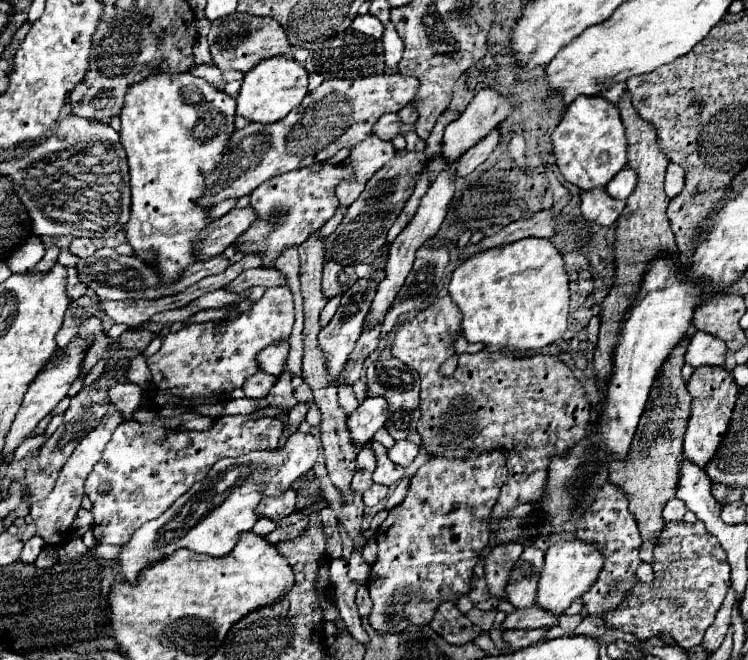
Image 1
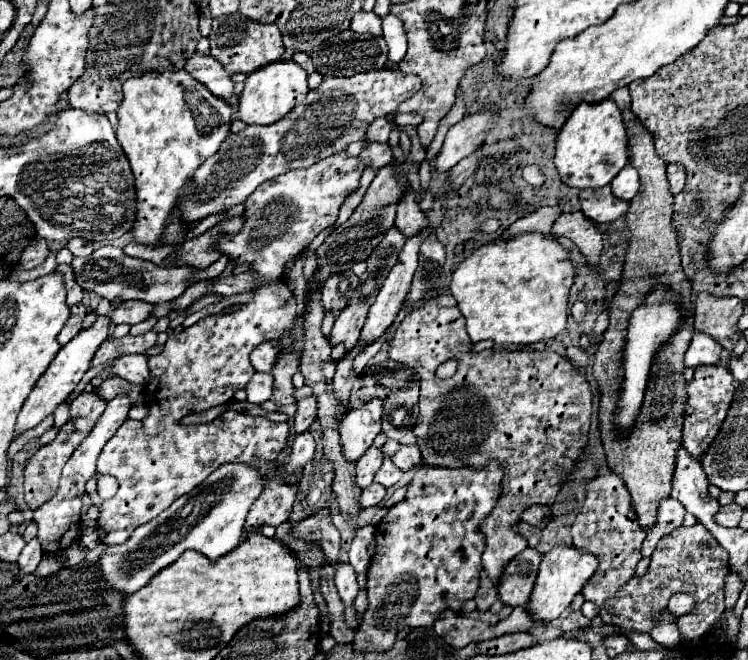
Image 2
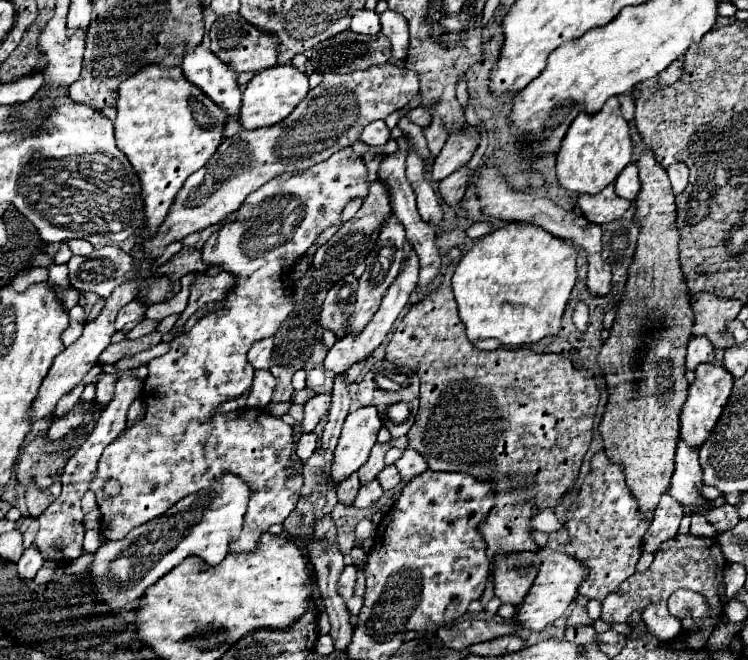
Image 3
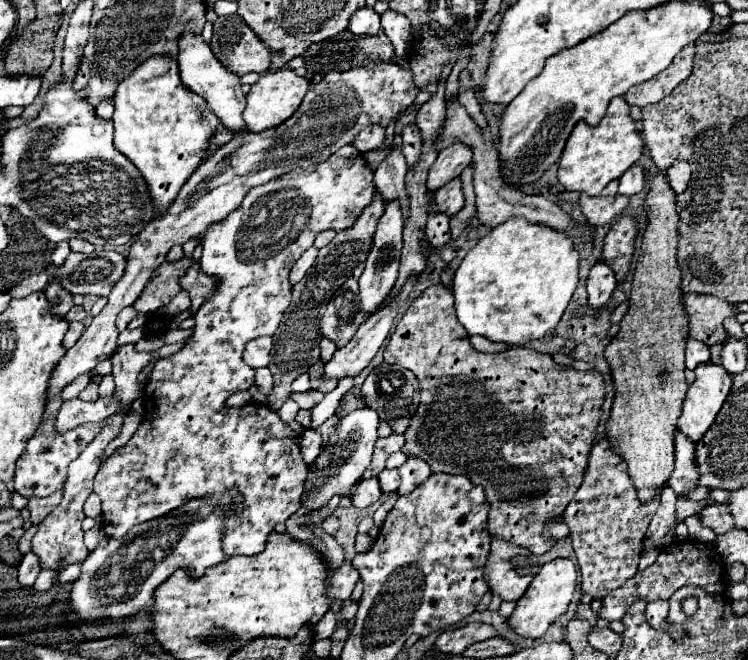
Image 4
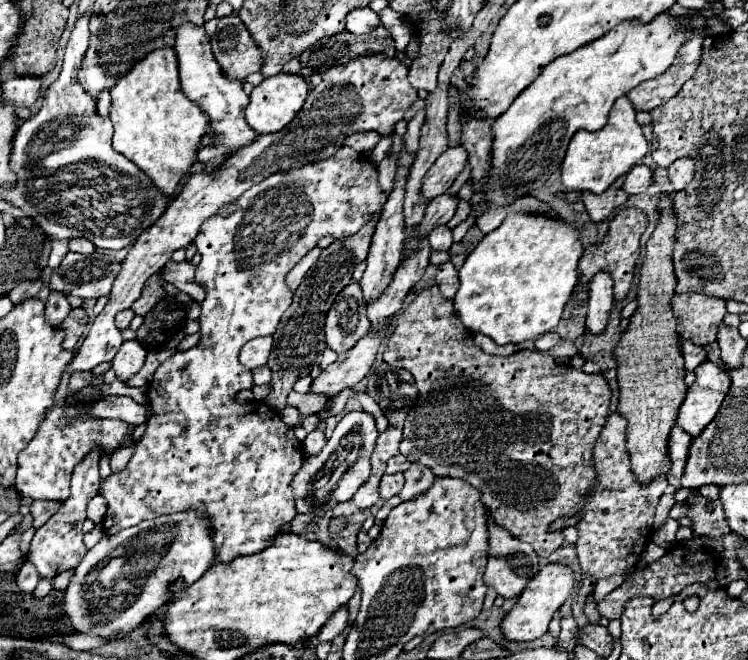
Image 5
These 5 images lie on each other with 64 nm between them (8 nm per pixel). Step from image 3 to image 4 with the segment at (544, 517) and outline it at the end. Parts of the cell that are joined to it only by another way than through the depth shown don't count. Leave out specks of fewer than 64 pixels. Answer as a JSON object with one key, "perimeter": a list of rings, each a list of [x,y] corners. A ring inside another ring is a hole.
{"perimeter":[[[548,518],[544,526],[550,530],[550,534],[552,534],[554,538],[564,538],[564,536],[568,536],[568,526],[566,526],[564,522],[554,522],[552,518]]]}

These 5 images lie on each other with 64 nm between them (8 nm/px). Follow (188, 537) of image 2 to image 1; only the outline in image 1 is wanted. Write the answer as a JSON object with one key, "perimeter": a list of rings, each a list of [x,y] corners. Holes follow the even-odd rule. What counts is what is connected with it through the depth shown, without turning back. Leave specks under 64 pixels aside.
{"perimeter":[[[294,432],[284,446],[274,450],[252,450],[238,458],[218,460],[202,482],[196,482],[162,516],[134,532],[128,546],[124,546],[114,558],[122,564],[120,576],[124,576],[124,580],[128,578],[128,582],[136,582],[136,576],[142,568],[160,560],[160,556],[172,554],[178,548],[188,548],[214,558],[228,554],[234,548],[238,536],[254,528],[258,520],[256,508],[260,502],[270,496],[282,496],[286,490],[290,490],[306,472],[312,470],[316,458],[316,438],[312,434]]]}

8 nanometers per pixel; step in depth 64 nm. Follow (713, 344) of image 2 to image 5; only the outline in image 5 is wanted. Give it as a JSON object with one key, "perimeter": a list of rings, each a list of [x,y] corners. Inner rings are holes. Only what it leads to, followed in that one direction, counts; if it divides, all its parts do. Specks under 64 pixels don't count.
{"perimeter":[[[682,340],[682,348],[684,348],[684,362],[686,362],[686,370],[692,372],[698,364],[706,362],[706,350],[704,346],[698,346],[694,342]]]}

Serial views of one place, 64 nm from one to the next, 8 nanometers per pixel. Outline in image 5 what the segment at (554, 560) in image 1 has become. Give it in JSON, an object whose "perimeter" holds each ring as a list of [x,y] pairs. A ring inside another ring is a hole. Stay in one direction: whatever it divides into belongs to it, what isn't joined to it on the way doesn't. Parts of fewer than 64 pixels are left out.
{"perimeter":[[[552,562],[546,564],[524,588],[524,592],[520,594],[518,602],[514,604],[514,608],[506,614],[506,618],[502,620],[502,632],[506,634],[506,638],[510,640],[536,640],[542,634],[548,632],[548,624],[554,618],[554,614],[562,608],[562,604],[566,600],[570,600],[574,590],[574,572],[570,566],[562,564],[562,562]]]}

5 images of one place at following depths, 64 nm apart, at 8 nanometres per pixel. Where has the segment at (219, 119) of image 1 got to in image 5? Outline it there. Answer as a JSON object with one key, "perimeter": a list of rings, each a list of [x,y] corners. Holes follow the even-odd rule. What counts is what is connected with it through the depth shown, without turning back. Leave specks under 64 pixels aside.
{"perimeter":[[[158,48],[150,52],[132,68],[132,72],[128,72],[128,76],[116,82],[116,86],[110,90],[110,96],[114,150],[124,154],[142,172],[146,172],[162,194],[172,196],[178,190],[180,180],[196,162],[202,136],[210,126],[208,114],[202,110],[202,106],[184,96],[180,88],[174,50]]]}

